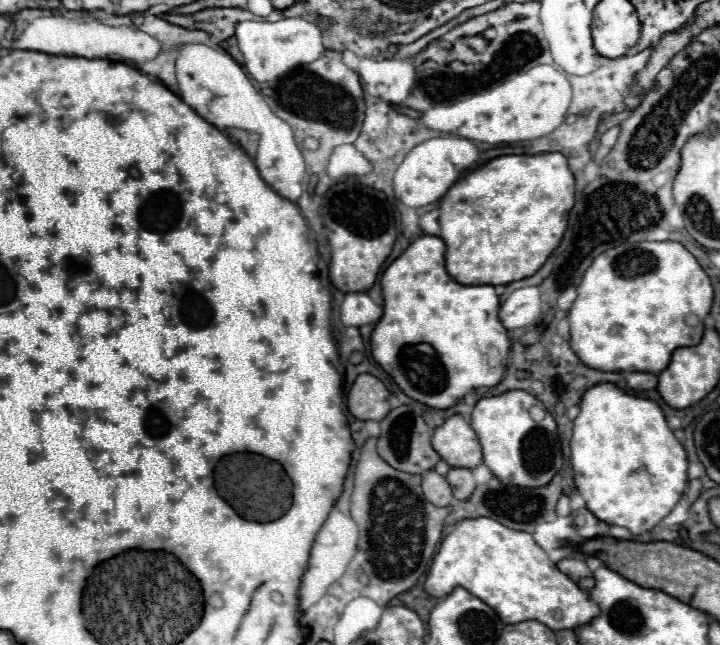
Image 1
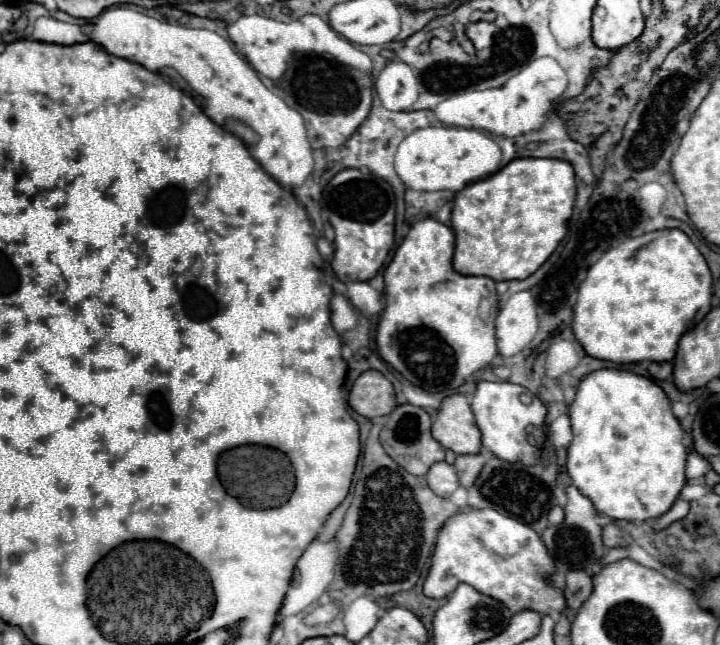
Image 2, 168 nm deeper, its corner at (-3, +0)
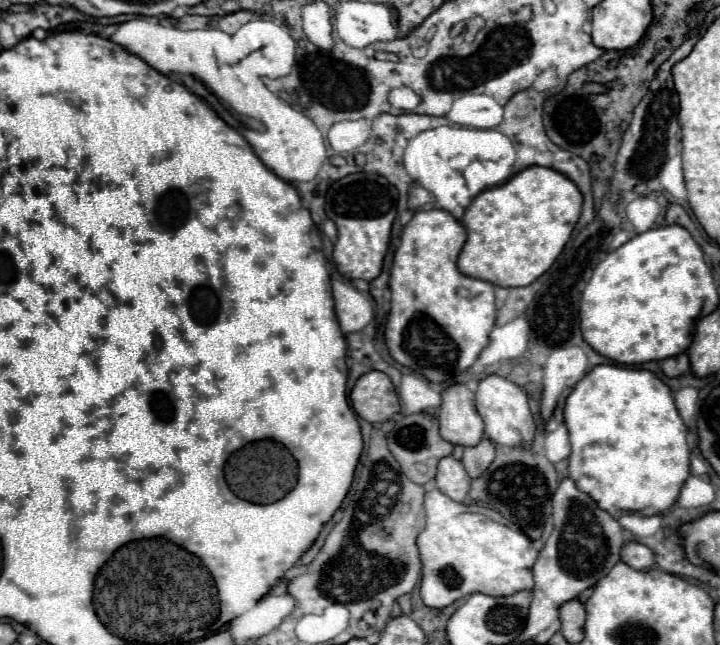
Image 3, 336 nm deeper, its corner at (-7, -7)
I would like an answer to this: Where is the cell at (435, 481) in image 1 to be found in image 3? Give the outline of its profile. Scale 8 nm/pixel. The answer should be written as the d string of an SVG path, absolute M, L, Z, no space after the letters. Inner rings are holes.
M445 456L443 460L439 460L435 484L449 498L453 498L457 502L463 502L469 494L471 478L467 476L461 460L455 460L453 456Z

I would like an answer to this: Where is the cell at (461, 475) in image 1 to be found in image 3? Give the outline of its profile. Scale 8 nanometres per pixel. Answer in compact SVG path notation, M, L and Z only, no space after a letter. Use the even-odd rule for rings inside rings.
M485 436L477 446L465 448L463 466L471 478L479 478L495 458L495 444Z

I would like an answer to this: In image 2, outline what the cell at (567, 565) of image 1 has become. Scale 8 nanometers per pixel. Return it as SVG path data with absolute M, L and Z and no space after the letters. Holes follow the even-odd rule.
M583 569L567 571L565 597L567 597L569 611L577 611L583 605L583 601L591 595L591 591L593 591L593 581L587 571L583 571Z

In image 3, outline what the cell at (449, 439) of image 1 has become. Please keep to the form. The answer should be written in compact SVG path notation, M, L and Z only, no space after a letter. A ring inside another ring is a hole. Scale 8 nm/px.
M453 384L443 390L437 420L441 436L451 444L475 446L483 438L483 420L475 408L475 394L465 384Z

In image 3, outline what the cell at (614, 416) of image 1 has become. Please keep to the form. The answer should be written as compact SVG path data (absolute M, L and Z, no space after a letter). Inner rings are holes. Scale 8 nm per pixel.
M599 364L585 374L567 396L565 426L571 440L569 476L581 492L587 492L599 508L613 516L637 512L653 516L677 502L683 482L689 478L689 446L687 428L675 408L669 386L649 370L627 368L615 364Z

